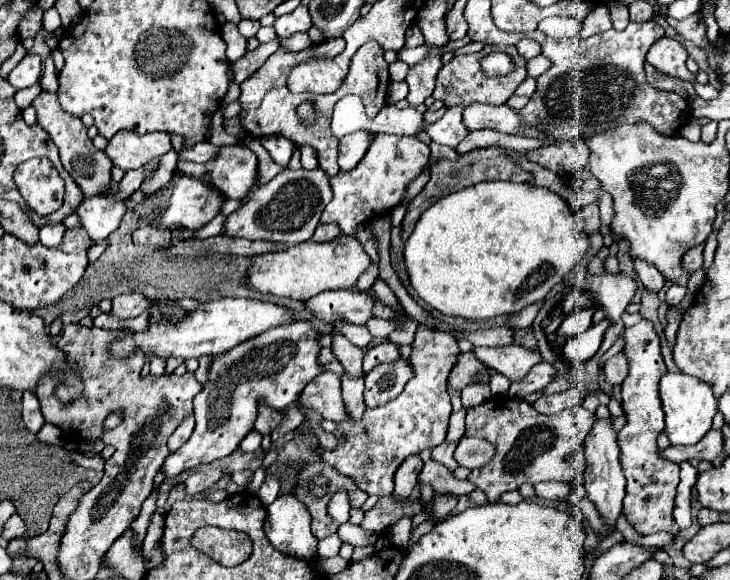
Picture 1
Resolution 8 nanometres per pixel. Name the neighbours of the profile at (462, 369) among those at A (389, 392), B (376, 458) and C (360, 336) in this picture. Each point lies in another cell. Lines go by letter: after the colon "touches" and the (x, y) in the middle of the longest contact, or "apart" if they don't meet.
A: apart
B: touches (452, 368)
C: apart

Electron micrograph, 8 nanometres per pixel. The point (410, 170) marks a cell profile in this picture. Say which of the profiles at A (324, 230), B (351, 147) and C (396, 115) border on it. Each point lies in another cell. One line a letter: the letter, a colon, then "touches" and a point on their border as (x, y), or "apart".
A: touches (334, 223)
B: touches (362, 157)
C: touches (395, 133)

